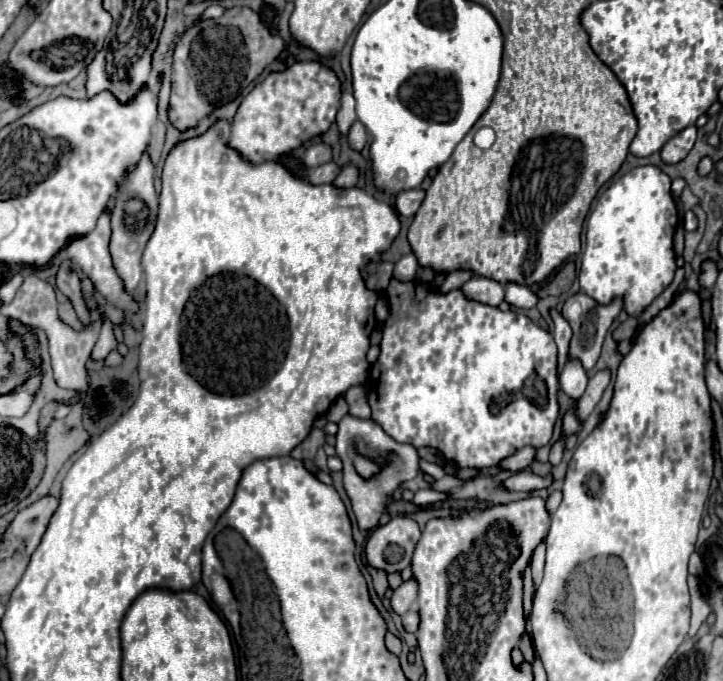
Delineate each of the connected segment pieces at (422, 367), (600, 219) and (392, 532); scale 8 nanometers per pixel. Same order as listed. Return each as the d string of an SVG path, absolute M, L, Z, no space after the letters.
M391 279L389 287L387 287L387 297L389 297L391 313L389 313L385 327L383 327L381 355L371 365L369 381L365 385L373 421L377 421L387 435L391 435L395 441L411 443L415 449L433 447L445 457L447 463L453 463L457 467L471 467L477 471L499 465L503 459L507 459L509 455L513 455L515 451L519 451L525 445L539 449L551 441L553 427L555 427L555 421L559 415L559 401L557 401L559 377L557 377L557 345L555 345L549 331L545 331L543 327L539 327L537 323L533 323L525 315L519 315L513 311L501 311L501 309L491 307L491 305L481 305L477 301L469 301L463 297L461 289L455 289L447 295L439 295L439 293L431 291L429 287L417 283L417 281L401 283L397 279Z
M653 165L635 167L625 173L611 183L589 215L579 271L581 291L601 301L601 305L621 297L629 315L641 315L673 281L677 269L673 253L675 225L677 207L671 197L671 179Z
M393 517L387 525L377 527L367 539L367 565L387 573L401 573L405 567L409 567L419 537L419 525L413 519Z

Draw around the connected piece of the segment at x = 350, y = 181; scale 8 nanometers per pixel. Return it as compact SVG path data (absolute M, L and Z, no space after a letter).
M347 165L347 167L343 167L341 171L339 171L339 175L337 175L337 179L333 181L333 185L335 187L353 187L357 183L357 169L355 167L351 167L351 165Z

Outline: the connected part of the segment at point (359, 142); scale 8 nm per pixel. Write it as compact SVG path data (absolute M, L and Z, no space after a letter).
M355 121L355 123L351 125L351 129L349 129L349 133L347 133L347 141L349 141L349 147L351 147L353 151L361 151L361 149L367 145L365 127L363 127L359 121Z

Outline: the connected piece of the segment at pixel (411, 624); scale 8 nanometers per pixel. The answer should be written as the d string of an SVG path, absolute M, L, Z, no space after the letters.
M411 609L409 613L405 613L403 617L403 627L407 633L415 633L417 631L417 625L419 625L419 617L417 617L417 609Z

